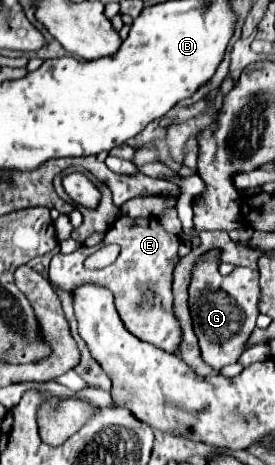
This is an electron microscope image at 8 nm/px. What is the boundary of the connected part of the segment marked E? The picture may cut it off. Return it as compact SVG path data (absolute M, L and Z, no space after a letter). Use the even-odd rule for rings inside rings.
M125 215L111 225L101 244L93 247L82 245L81 249L73 253L53 255L49 265L49 281L55 289L62 289L68 293L72 293L81 285L101 285L109 289L115 295L115 307L121 321L135 337L149 341L161 347L163 351L175 353L181 331L177 319L171 313L171 271L179 261L179 243L179 237L167 233L157 221L157 217L131 219ZM107 243L117 243L121 247L117 261L105 269L85 269L83 259Z

